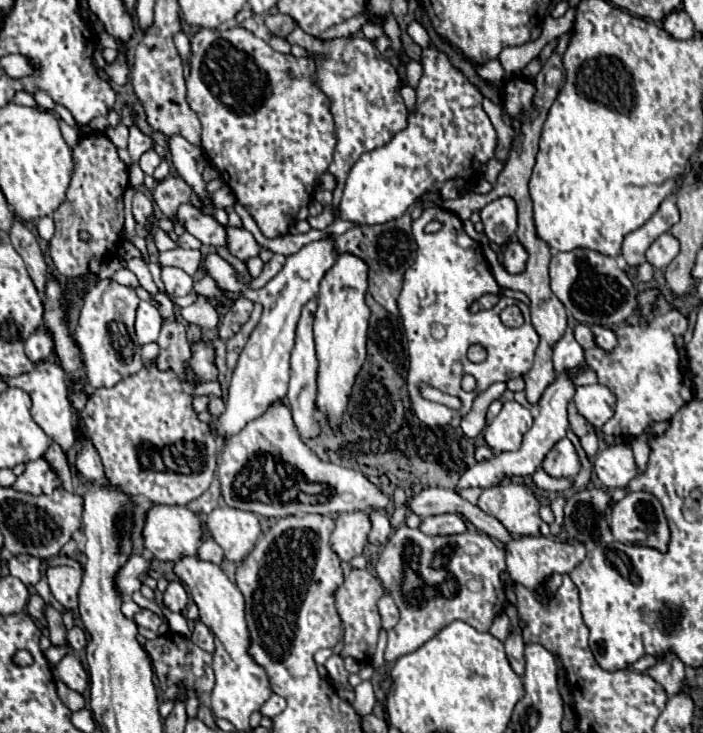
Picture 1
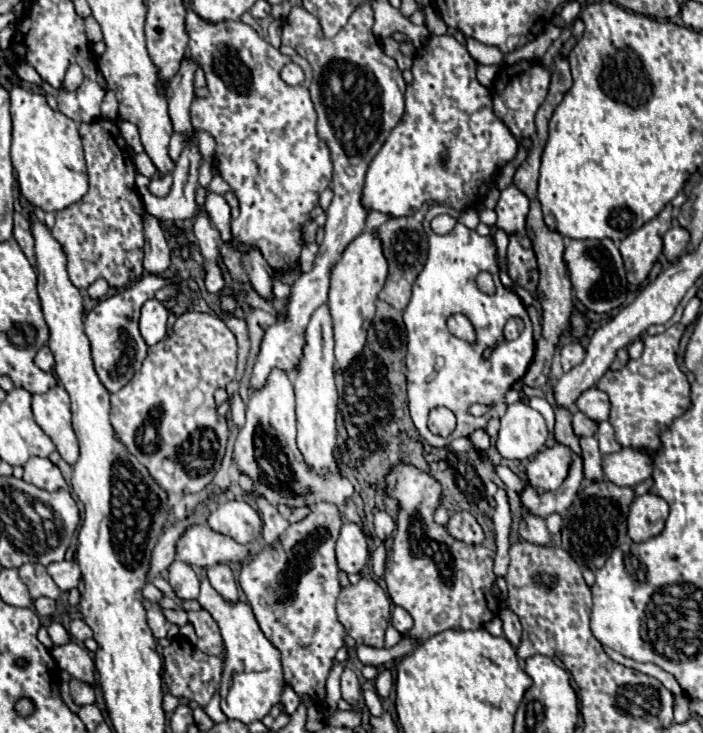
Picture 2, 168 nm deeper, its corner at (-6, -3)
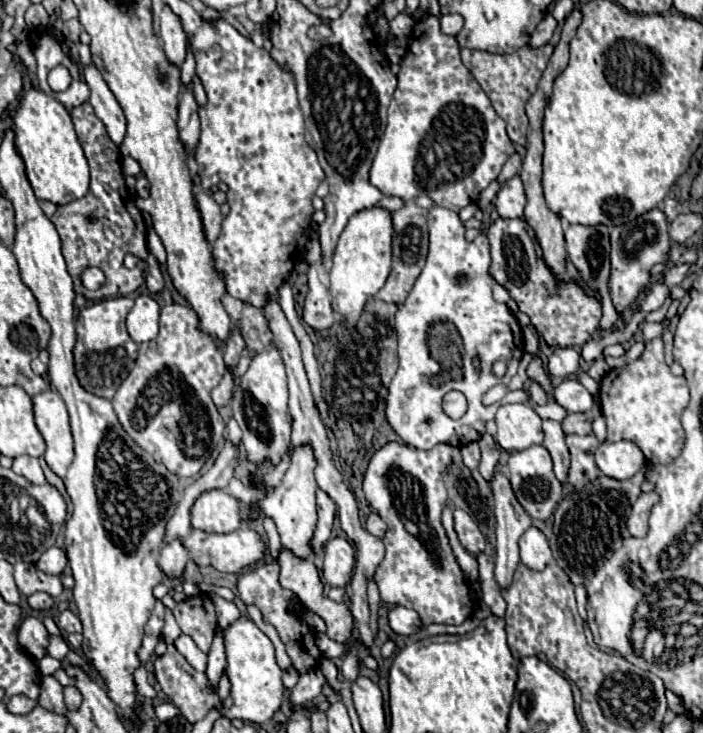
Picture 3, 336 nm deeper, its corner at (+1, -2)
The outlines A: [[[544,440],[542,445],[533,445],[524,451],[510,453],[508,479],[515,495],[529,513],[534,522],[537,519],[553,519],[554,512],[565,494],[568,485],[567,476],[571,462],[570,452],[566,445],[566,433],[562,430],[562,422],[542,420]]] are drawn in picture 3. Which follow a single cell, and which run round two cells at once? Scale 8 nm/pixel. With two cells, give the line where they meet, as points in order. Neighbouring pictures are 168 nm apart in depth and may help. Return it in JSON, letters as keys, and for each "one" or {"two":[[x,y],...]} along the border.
{"A":{"two":[[542,444],[550,455],[557,480],[565,485]]}}

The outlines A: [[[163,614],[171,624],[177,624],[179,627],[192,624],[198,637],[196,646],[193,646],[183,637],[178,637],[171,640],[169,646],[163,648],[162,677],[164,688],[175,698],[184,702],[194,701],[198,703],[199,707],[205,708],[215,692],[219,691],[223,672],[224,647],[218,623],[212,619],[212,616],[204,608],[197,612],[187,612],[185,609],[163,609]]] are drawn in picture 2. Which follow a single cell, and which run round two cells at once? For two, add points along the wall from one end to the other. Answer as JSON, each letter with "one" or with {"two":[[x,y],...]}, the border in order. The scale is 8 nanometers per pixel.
{"A":{"two":[[195,646],[209,655],[223,656]]}}

